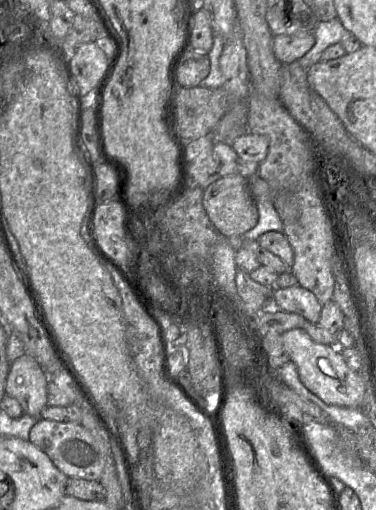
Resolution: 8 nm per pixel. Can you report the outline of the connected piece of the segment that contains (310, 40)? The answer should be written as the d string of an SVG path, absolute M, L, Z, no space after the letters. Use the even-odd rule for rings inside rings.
M313 30L297 35L277 35L273 37L272 49L276 59L283 65L299 60L315 44Z

